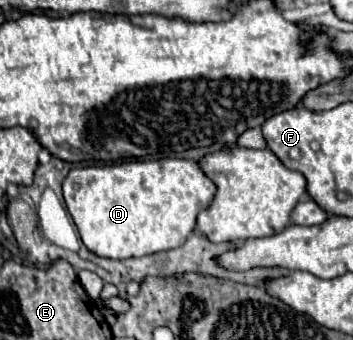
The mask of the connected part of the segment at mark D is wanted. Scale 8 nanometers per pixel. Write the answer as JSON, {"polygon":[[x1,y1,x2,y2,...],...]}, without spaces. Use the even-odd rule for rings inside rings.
{"polygon":[[165,157,72,168,62,192,84,246,96,256,122,260,178,248,192,234,198,212,212,202,216,186,194,160]]}

